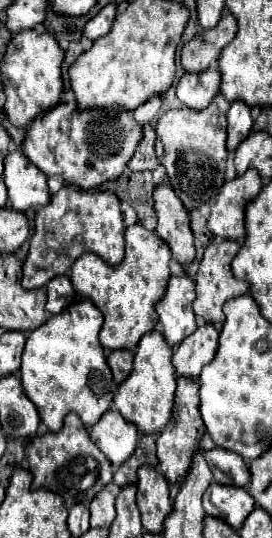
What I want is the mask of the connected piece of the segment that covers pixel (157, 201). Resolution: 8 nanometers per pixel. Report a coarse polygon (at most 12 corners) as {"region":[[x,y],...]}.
{"region":[[167,180],[155,186],[155,232],[179,264],[193,262],[189,216]]}

